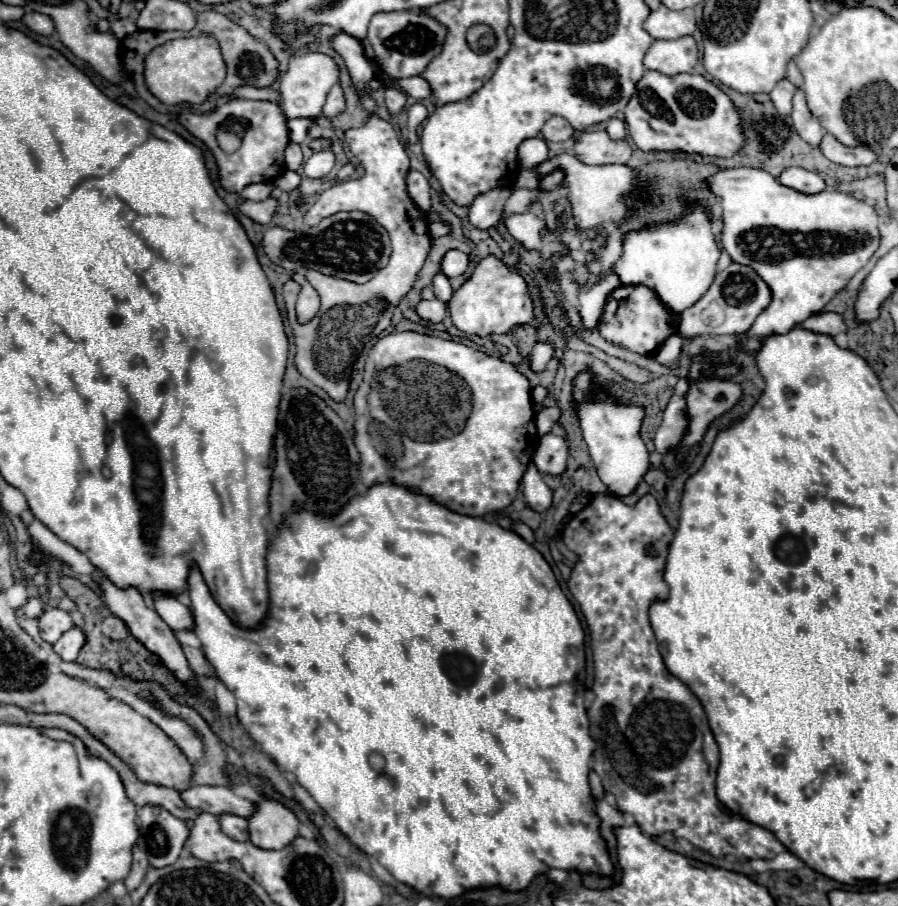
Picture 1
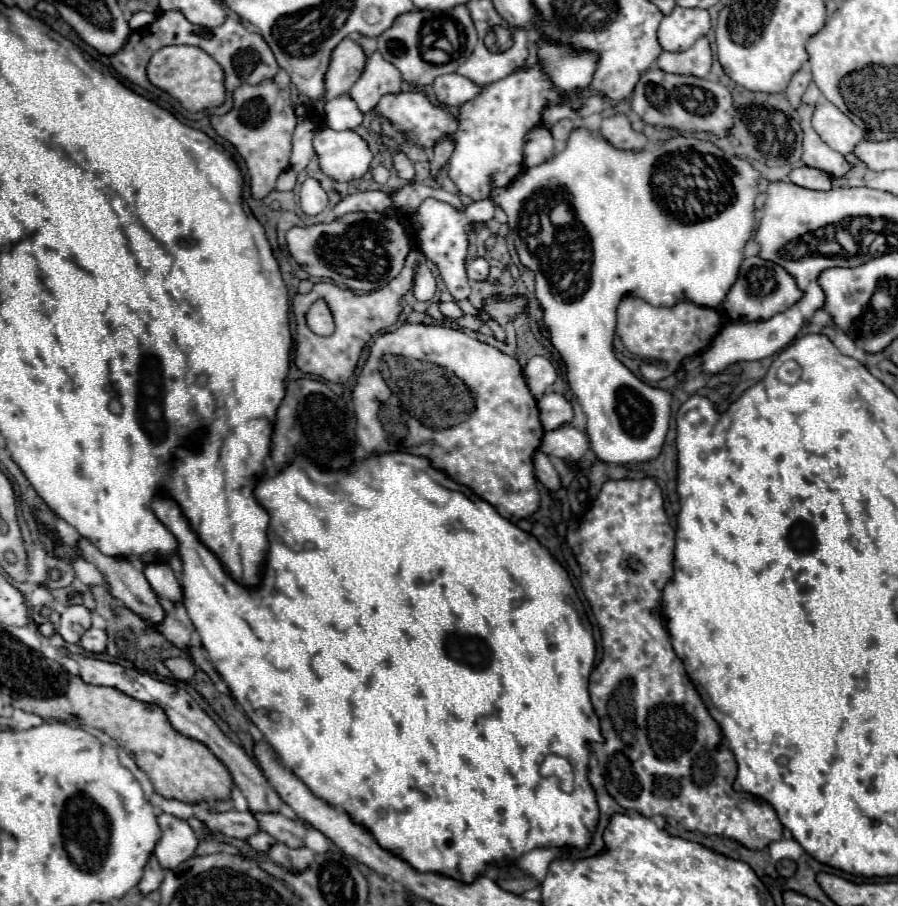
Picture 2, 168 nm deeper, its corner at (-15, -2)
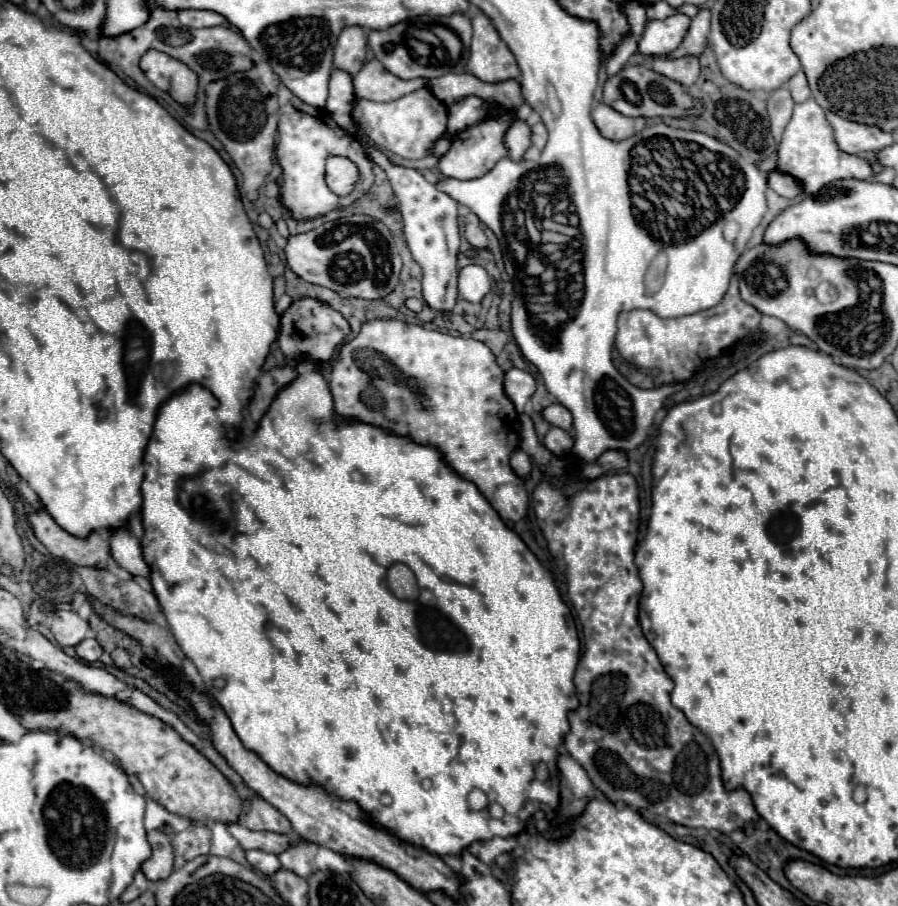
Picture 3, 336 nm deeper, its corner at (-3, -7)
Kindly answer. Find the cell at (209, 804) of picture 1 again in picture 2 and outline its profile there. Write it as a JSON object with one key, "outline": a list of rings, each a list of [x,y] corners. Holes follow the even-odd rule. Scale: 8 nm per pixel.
{"outline":[[[257,814],[257,822],[263,832],[271,834],[277,842],[291,846],[291,848],[301,848],[303,838],[305,838],[305,828],[297,824],[295,820],[285,818],[283,814]]]}

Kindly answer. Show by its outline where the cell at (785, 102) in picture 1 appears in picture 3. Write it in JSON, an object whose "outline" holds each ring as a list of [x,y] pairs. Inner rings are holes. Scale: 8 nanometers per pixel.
{"outline":[[[799,71],[797,75],[793,75],[793,77],[789,79],[787,87],[789,87],[795,103],[801,103],[801,101],[805,101],[805,99],[811,95],[811,89],[809,89],[809,85],[807,85],[807,79],[805,79],[803,71]]]}

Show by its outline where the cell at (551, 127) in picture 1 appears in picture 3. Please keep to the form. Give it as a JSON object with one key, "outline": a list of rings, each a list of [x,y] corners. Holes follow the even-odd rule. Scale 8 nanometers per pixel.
{"outline":[[[535,123],[531,127],[531,143],[537,149],[543,149],[545,147],[545,143],[547,143],[547,127],[543,123]]]}

